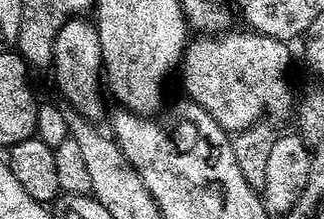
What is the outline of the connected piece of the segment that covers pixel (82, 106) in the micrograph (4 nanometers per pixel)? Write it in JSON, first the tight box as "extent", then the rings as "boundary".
{"extent":[52,19,107,123],"boundary":[[[68,19],[60,27],[54,40],[52,70],[54,69],[54,81],[67,101],[65,104],[80,115],[84,115],[84,119],[98,123],[102,116],[103,118],[107,116],[106,105],[102,102],[102,91],[104,95],[102,52],[97,24],[93,20],[86,20],[90,19]]]}

